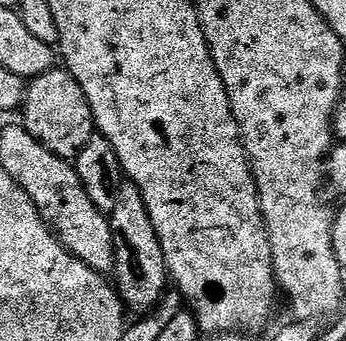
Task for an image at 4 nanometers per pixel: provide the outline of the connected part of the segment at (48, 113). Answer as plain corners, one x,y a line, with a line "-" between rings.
53,69
42,73
37,79
27,84
22,104
22,125
37,139
46,149
50,149
59,159
75,161
86,149
86,141
90,141
94,134
92,122
92,110
90,101
86,101
86,93
82,93
82,85
66,69

